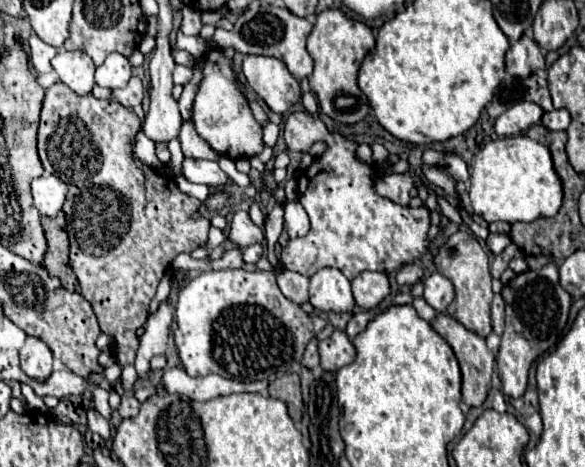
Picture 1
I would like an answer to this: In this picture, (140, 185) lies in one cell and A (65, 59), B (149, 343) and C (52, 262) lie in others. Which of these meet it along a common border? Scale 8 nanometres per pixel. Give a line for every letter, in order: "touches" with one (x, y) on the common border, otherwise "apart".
A: touches (73, 90)
B: touches (136, 350)
C: touches (68, 251)

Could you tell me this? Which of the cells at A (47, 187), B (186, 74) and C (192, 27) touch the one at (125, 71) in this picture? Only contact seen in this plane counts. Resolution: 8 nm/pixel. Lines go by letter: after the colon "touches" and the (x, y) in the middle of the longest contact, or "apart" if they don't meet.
A: apart
B: apart
C: apart

